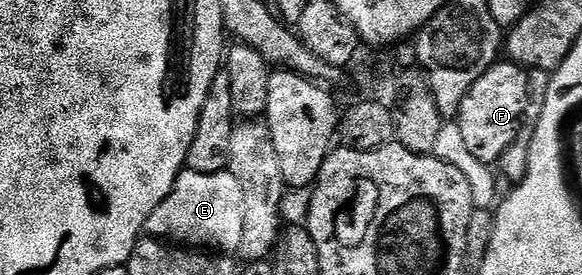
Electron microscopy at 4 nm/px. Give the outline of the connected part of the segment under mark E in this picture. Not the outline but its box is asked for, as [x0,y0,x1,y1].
[146,169,243,253]

